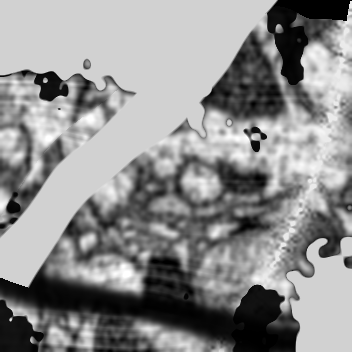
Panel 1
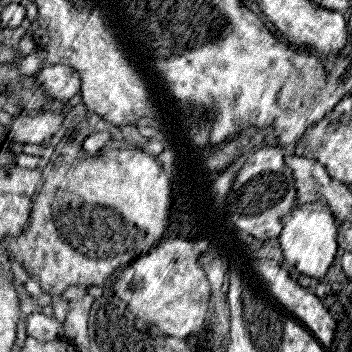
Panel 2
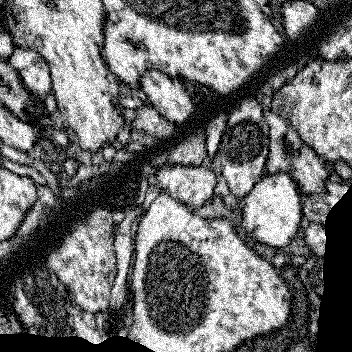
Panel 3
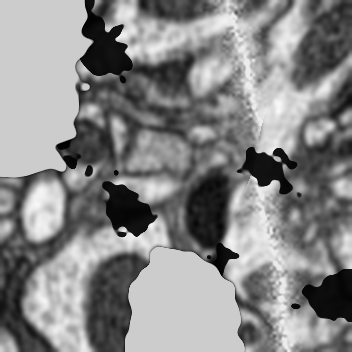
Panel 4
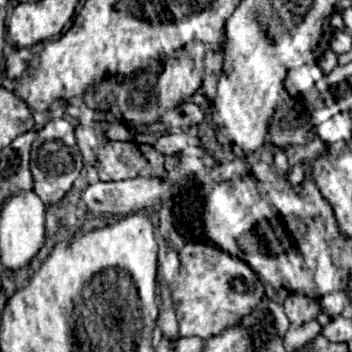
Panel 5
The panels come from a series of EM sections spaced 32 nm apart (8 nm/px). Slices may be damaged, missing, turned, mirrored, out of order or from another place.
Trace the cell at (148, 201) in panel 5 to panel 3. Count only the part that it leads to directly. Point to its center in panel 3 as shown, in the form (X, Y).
(196, 187)

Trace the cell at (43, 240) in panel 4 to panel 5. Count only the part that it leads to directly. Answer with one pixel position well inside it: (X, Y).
(20, 232)

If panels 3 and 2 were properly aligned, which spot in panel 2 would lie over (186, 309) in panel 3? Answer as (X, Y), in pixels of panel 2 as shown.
(271, 335)

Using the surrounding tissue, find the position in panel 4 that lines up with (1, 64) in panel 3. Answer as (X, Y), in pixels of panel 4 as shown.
(348, 134)

